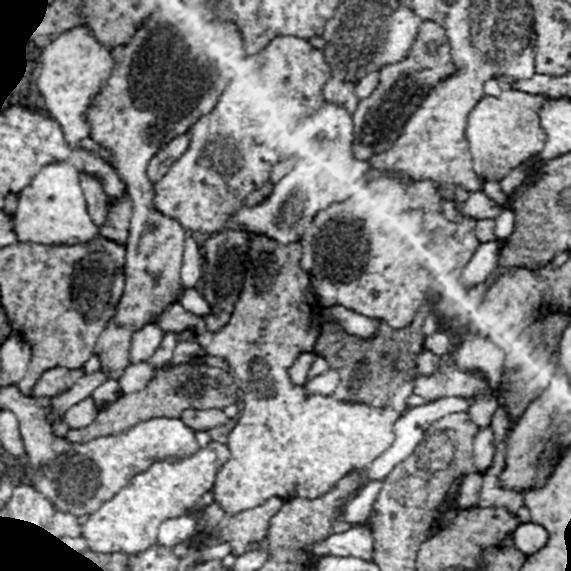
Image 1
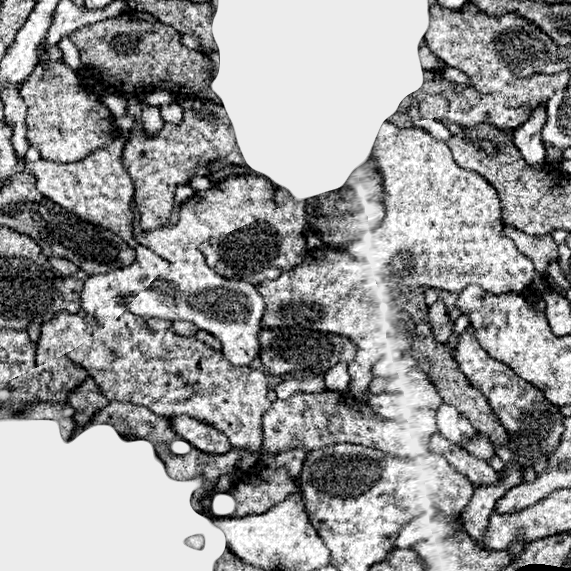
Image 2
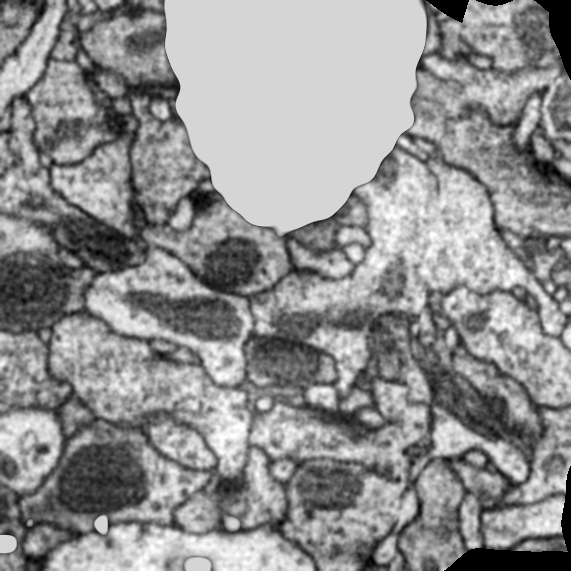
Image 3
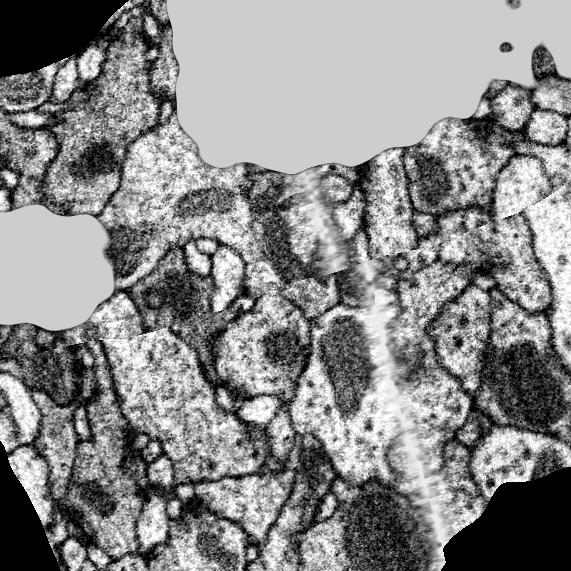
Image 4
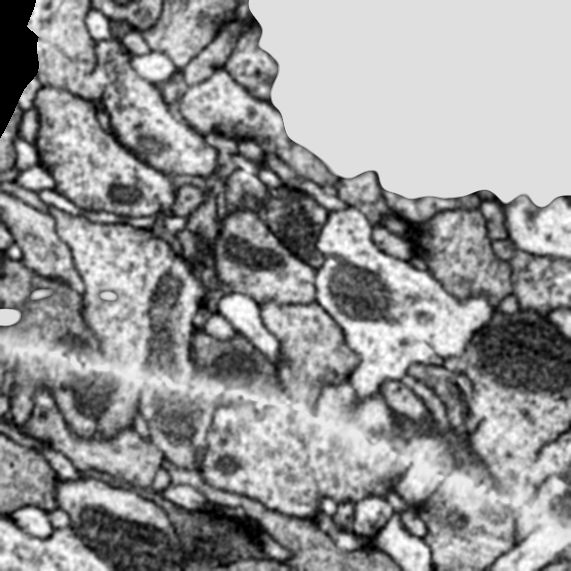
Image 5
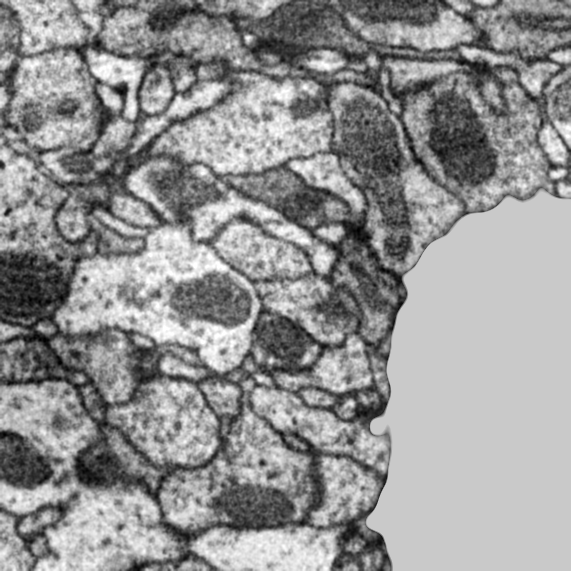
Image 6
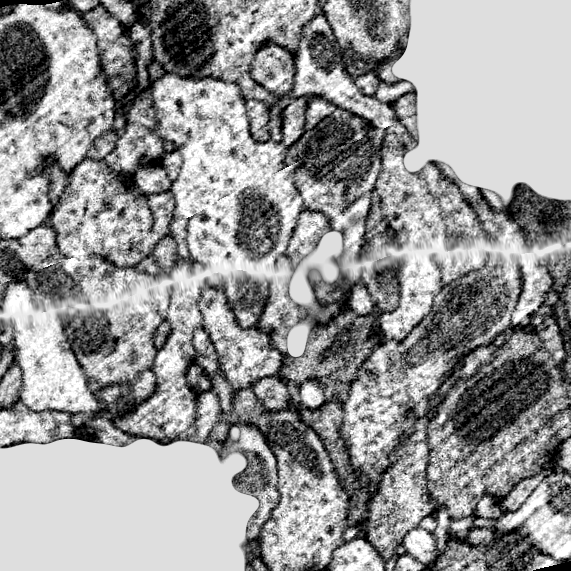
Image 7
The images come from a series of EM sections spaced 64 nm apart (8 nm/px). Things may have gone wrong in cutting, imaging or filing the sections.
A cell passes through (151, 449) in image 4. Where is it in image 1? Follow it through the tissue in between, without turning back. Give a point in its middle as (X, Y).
(484, 229)

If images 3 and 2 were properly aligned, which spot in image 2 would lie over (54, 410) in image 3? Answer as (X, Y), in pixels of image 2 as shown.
(70, 395)

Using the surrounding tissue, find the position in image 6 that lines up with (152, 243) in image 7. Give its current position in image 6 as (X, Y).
(207, 404)

